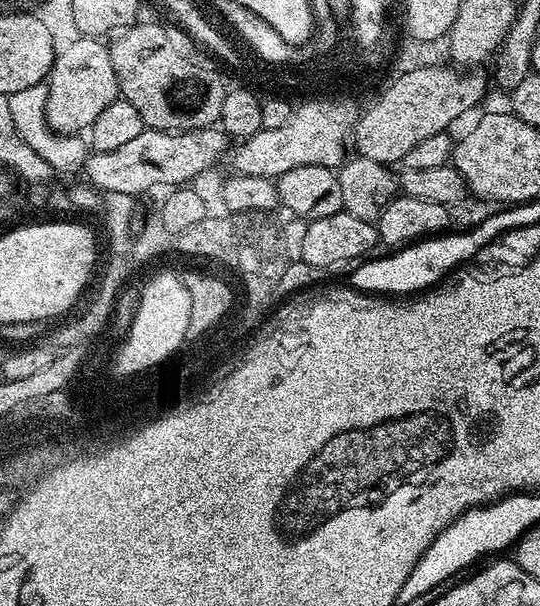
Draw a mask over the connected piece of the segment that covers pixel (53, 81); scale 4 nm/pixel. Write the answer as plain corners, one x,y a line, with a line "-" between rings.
80,37
72,47
56,55
45,84
48,89
44,113
47,126
62,135
86,132
93,121
97,121
105,105
113,105
113,101
120,98
119,82
117,73
113,73
108,44
95,37

